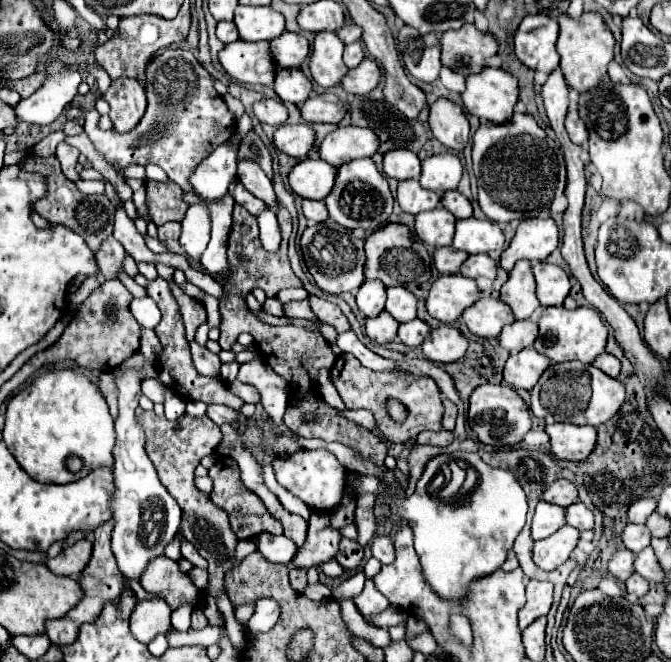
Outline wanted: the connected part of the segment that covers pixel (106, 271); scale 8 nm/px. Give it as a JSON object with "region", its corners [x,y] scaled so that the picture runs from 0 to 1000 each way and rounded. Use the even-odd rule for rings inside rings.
{"region":[[[159,360],[151,366],[142,390],[148,399],[148,411],[156,417],[156,423],[174,420],[174,414],[180,411],[183,387],[186,387],[186,375],[171,360]]]}

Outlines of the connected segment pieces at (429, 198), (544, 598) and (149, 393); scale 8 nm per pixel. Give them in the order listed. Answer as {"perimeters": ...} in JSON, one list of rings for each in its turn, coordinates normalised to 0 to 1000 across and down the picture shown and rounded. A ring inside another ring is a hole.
{"perimeters":[[[[598,272],[592,284],[592,305],[610,323],[624,323],[630,317],[645,317],[654,311],[654,293],[633,287],[621,272]]],[[[788,876],[785,879],[785,909],[773,921],[773,949],[779,952],[803,931],[815,931],[824,909],[824,882]]],[[[213,574],[210,577],[210,591],[222,604],[228,607],[243,607],[243,586],[231,574]]]]}

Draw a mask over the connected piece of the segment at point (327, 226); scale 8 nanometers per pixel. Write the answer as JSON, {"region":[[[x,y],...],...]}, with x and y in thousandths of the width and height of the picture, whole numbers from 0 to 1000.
{"region":[[[484,332],[478,338],[458,341],[446,369],[449,369],[452,393],[478,438],[484,438],[490,444],[508,444],[508,441],[532,438],[541,429],[541,423],[544,423],[544,417],[541,417],[541,399],[544,399],[541,363],[529,360],[523,347],[508,344],[496,332]]]}

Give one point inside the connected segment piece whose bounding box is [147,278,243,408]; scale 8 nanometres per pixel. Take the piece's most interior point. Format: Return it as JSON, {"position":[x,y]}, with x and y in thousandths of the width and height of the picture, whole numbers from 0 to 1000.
{"position":[264,560]}

